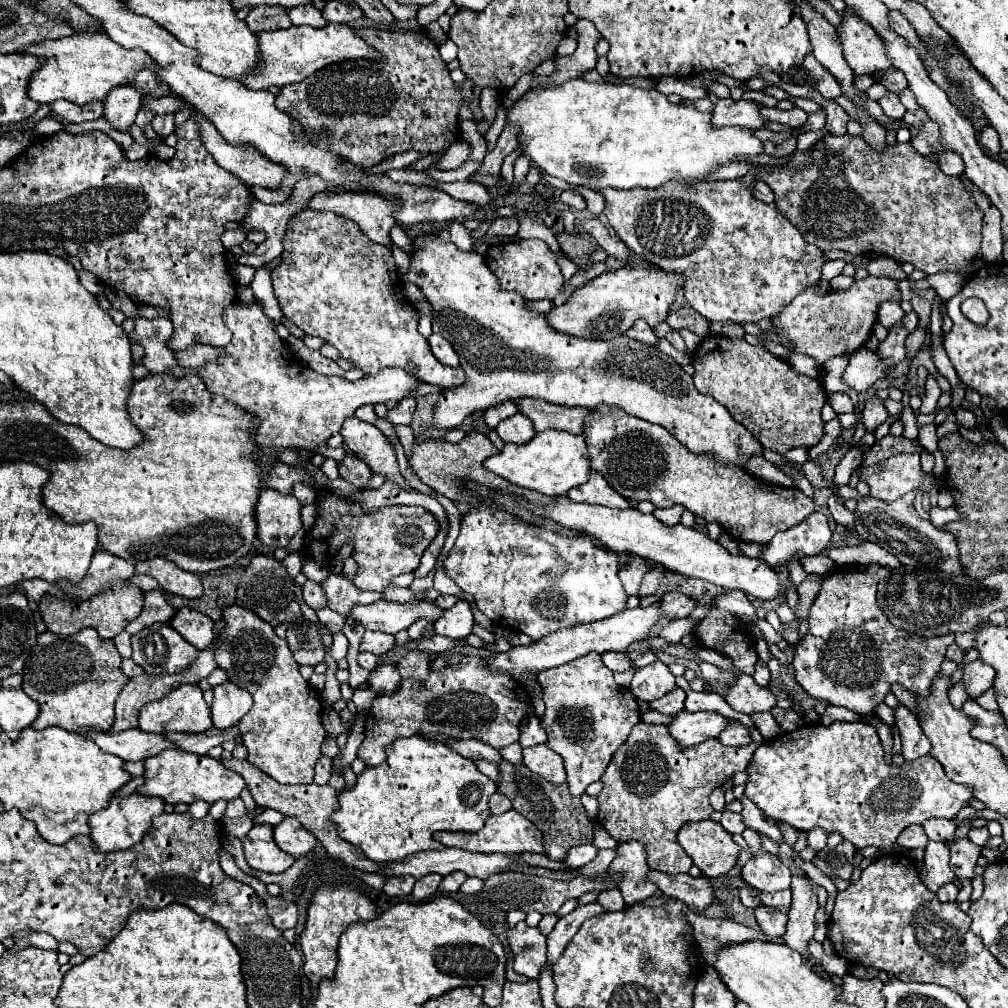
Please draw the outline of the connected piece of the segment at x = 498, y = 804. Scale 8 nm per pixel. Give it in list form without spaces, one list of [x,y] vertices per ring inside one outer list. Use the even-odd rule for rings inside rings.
[[[496,791],[496,793],[490,797],[490,813],[492,813],[492,815],[500,815],[500,813],[506,813],[508,809],[512,809],[510,799],[508,799],[506,795],[502,795],[502,793]]]

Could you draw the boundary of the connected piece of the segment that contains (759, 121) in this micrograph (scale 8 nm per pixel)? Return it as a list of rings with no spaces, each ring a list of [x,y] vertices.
[[[710,95],[714,103],[712,109],[712,127],[742,127],[742,129],[760,129],[766,121],[760,115],[760,107],[754,101],[734,101],[718,99]]]

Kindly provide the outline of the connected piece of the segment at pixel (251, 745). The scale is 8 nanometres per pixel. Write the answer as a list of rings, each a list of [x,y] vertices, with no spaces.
[[[238,605],[226,607],[222,619],[226,625],[220,633],[220,645],[216,645],[216,663],[220,669],[226,669],[234,685],[246,689],[254,697],[252,709],[238,723],[238,729],[242,731],[242,741],[248,749],[248,761],[282,785],[312,783],[314,763],[320,757],[320,745],[326,739],[326,731],[322,725],[322,701],[314,697],[314,689],[308,685],[308,681],[302,679],[298,663],[292,659],[286,641],[274,633],[272,625]]]

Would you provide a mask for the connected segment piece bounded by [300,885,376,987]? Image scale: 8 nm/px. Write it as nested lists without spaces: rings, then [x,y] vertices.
[[[340,885],[340,887],[318,887],[312,895],[310,907],[308,907],[308,917],[306,917],[306,927],[300,935],[300,947],[304,953],[304,973],[310,979],[310,983],[316,987],[320,979],[332,977],[336,969],[336,949],[338,949],[338,939],[346,931],[346,927],[354,921],[368,921],[376,917],[376,907],[374,903],[356,887],[350,885]]]

